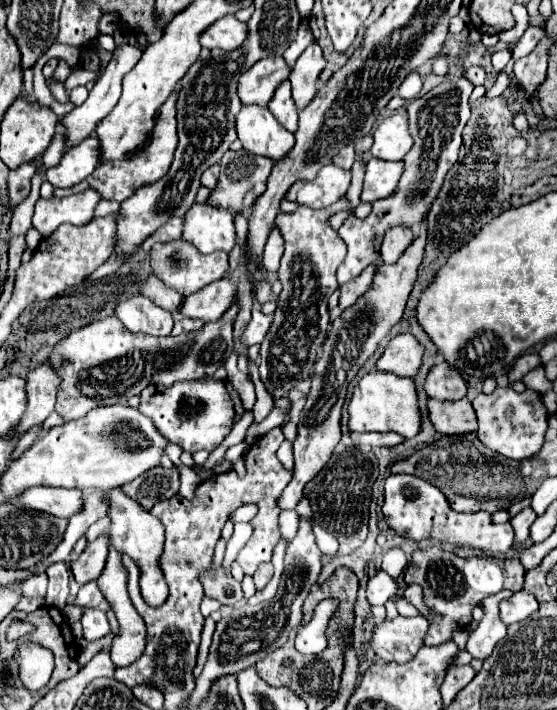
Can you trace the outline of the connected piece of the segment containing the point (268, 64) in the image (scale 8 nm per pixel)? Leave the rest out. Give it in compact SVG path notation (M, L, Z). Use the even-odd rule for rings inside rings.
M282 56L258 60L250 70L240 76L238 94L242 104L256 104L266 108L276 88L288 80L290 68Z

